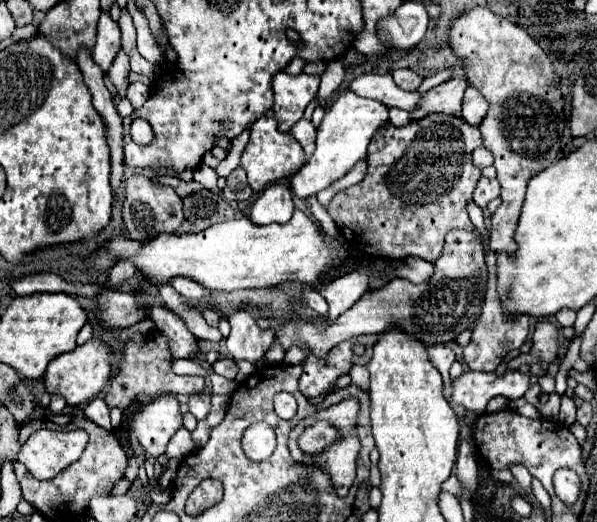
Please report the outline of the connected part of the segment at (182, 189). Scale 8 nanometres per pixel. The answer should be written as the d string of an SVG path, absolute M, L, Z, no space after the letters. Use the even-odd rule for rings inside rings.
M160 179L160 183L174 187L174 189L178 191L178 195L180 195L180 197L186 197L186 195L190 195L194 189L196 189L196 191L198 191L198 189L202 189L202 185L200 185L200 183L196 183L196 181L184 183L182 179Z

